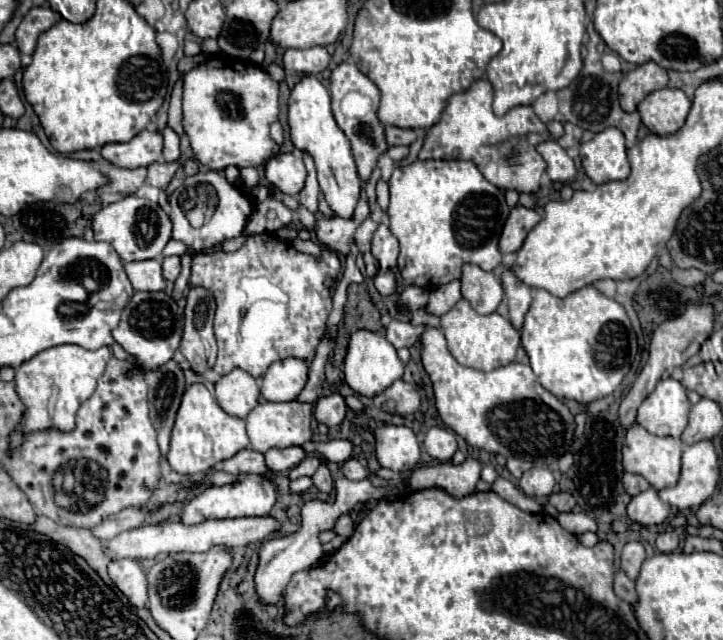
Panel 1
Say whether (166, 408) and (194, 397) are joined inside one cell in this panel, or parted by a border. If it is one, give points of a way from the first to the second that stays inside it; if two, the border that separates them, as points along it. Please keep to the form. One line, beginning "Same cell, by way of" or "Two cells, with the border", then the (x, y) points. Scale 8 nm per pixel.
Two cells, with the border (164, 461), (169, 453), (171, 432), (173, 431), (175, 418), (177, 417), (186, 387)

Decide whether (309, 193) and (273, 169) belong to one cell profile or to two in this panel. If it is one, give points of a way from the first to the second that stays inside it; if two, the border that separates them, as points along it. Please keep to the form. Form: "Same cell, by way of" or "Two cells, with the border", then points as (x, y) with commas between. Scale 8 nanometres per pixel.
Two cells, with the border (297, 197), (304, 188), (308, 174), (302, 154)

